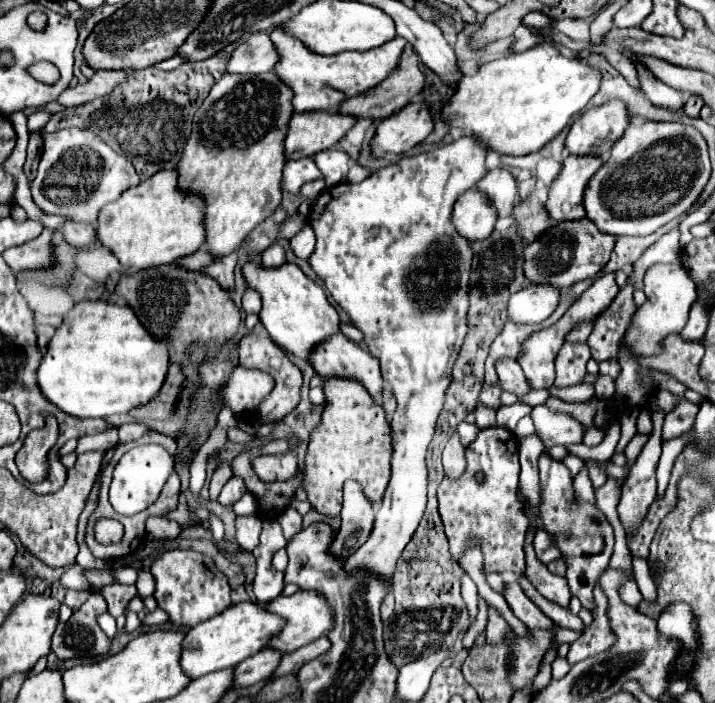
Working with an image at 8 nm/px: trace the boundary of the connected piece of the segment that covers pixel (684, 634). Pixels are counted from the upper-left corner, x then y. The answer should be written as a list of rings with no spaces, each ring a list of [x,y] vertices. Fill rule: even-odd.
[[[672,602],[668,604],[657,620],[659,634],[676,636],[684,642],[688,650],[698,650],[698,634],[694,630],[694,612],[692,606],[686,602]]]

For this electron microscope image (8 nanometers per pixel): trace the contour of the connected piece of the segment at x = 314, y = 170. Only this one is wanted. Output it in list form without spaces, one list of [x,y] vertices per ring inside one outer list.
[[[312,156],[306,158],[306,160],[290,160],[286,164],[286,168],[284,168],[284,182],[282,182],[282,186],[284,186],[284,190],[298,194],[302,184],[314,182],[318,178],[324,178],[324,176],[322,176],[322,172],[316,166]]]

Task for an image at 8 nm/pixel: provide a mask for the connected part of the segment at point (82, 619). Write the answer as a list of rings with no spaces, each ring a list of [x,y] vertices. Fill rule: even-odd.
[[[92,588],[90,598],[80,610],[74,612],[66,624],[58,624],[52,638],[52,652],[56,652],[60,660],[104,656],[110,650],[112,640],[96,624],[96,616],[106,612],[104,604],[98,588]]]

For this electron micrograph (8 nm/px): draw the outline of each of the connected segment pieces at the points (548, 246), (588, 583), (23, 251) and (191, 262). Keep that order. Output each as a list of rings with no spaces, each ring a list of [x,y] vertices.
[[[586,218],[574,222],[560,222],[526,246],[524,272],[530,282],[550,282],[558,288],[568,288],[574,282],[596,276],[608,264],[616,240],[616,236],[606,236],[604,232],[598,232],[596,224]]]
[[[542,452],[538,466],[540,466],[540,486],[542,486],[542,516],[540,516],[542,528],[552,534],[558,548],[562,550],[562,558],[568,566],[566,578],[570,584],[570,592],[580,598],[582,606],[592,610],[594,584],[600,578],[604,566],[608,566],[608,558],[612,556],[614,548],[612,526],[596,506],[576,504],[572,476],[560,460],[550,458],[548,452]]]
[[[44,228],[44,232],[20,246],[8,248],[4,252],[6,264],[14,274],[24,270],[50,270],[54,266],[54,246],[52,246],[52,230]]]
[[[204,246],[204,248],[200,248],[198,252],[182,258],[182,260],[180,260],[180,266],[186,266],[186,268],[190,268],[190,270],[200,270],[200,268],[212,264],[214,260],[216,260],[216,258],[214,258],[214,256],[208,252],[208,248]]]

